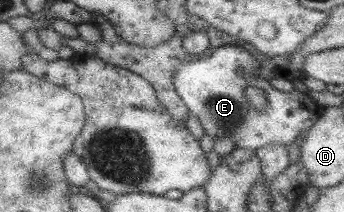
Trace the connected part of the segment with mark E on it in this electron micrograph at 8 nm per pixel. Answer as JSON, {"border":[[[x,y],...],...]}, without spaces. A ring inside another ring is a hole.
{"border":[[[226,45],[217,48],[209,57],[200,57],[181,65],[173,72],[174,88],[198,118],[206,134],[220,136],[224,132],[232,134],[236,147],[244,147],[254,151],[261,146],[278,143],[290,146],[295,138],[308,130],[325,112],[325,108],[314,101],[309,92],[283,92],[261,76],[244,77],[242,68],[256,68],[258,61],[246,47]],[[256,87],[267,92],[268,105],[258,111],[245,99],[244,89]]]}

